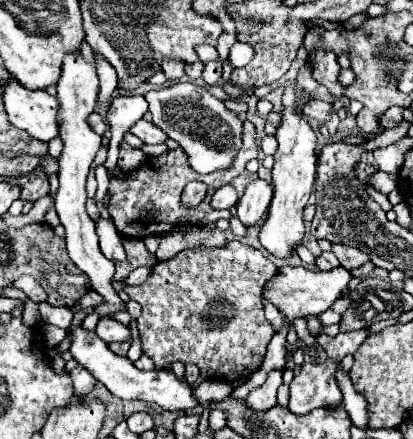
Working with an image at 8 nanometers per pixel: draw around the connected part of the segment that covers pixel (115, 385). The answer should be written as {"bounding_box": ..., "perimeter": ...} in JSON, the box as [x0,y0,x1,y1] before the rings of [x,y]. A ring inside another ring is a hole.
{"bounding_box":[68,324,196,412],"perimeter":[[[82,324],[74,326],[74,330],[68,334],[68,338],[70,338],[72,358],[82,368],[86,368],[96,380],[100,380],[120,400],[142,400],[148,404],[156,404],[162,410],[184,410],[184,412],[190,412],[196,406],[192,388],[186,382],[178,380],[172,370],[158,370],[158,372],[156,370],[150,370],[150,372],[138,370],[132,360],[114,354],[108,348],[108,344],[96,336],[96,332],[86,330]]]}

